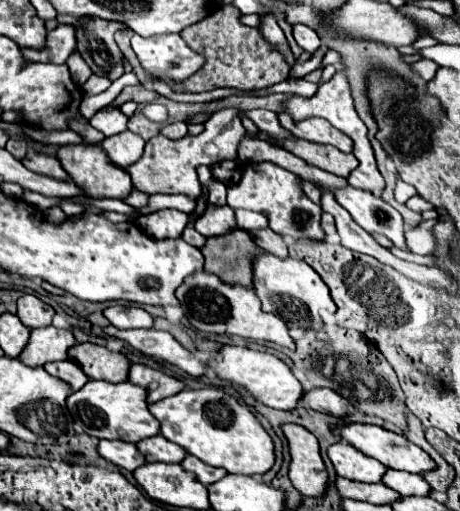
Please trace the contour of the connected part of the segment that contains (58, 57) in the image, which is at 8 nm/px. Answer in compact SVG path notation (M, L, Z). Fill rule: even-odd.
M59 23L57 29L47 35L47 43L41 51L33 51L33 49L23 51L25 59L43 61L43 63L65 63L77 45L75 33L77 33L75 25Z

